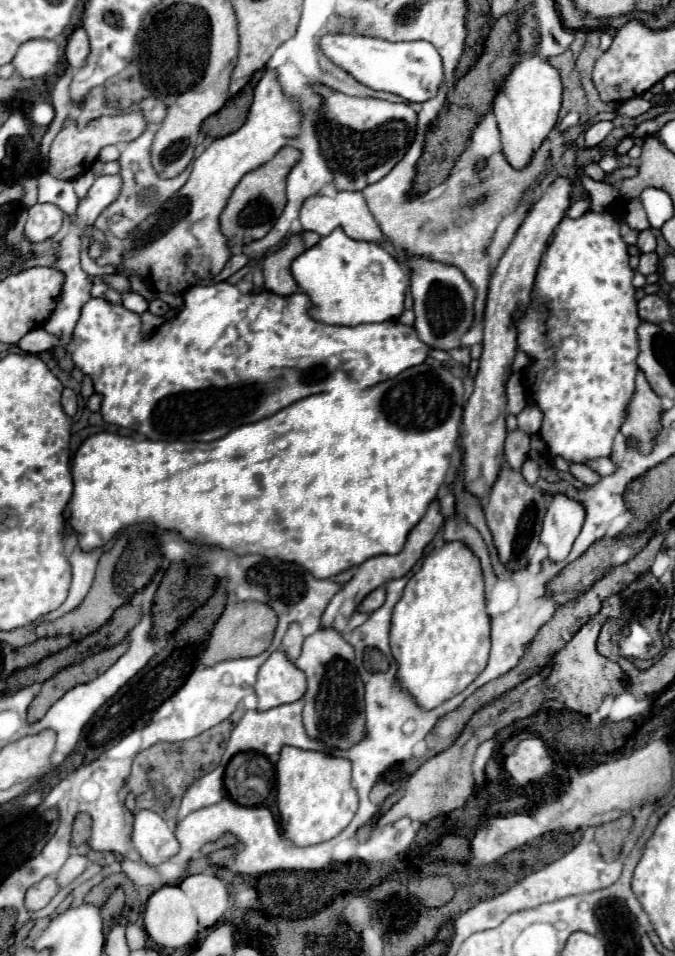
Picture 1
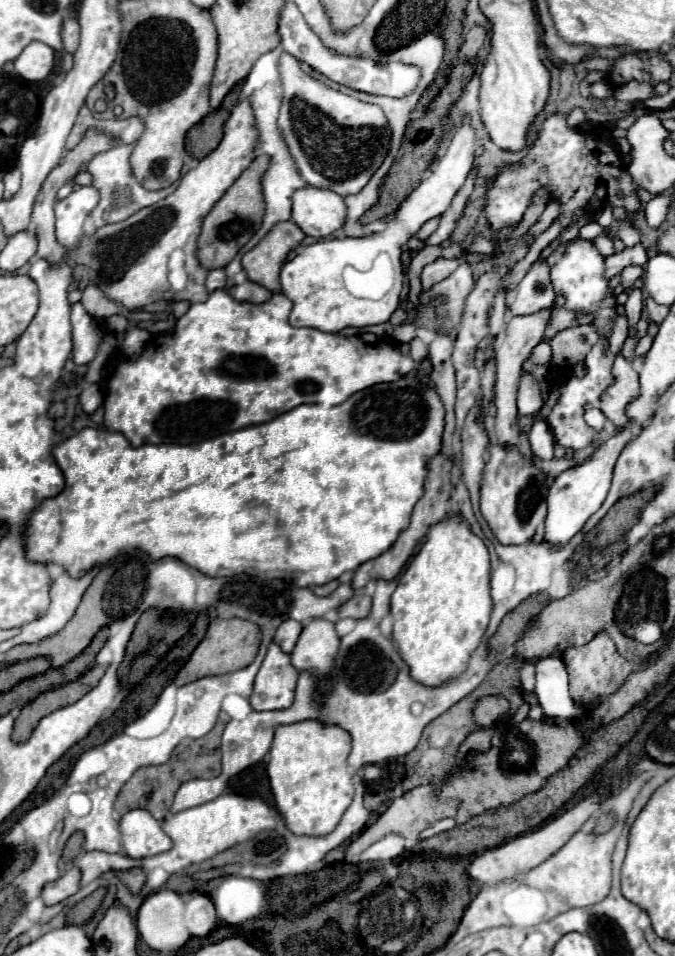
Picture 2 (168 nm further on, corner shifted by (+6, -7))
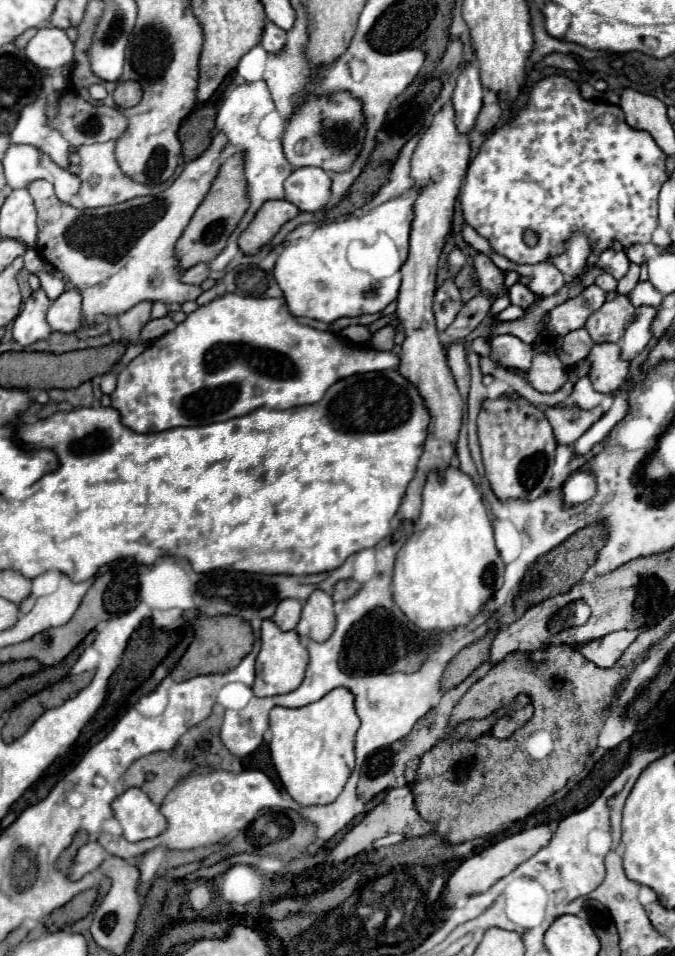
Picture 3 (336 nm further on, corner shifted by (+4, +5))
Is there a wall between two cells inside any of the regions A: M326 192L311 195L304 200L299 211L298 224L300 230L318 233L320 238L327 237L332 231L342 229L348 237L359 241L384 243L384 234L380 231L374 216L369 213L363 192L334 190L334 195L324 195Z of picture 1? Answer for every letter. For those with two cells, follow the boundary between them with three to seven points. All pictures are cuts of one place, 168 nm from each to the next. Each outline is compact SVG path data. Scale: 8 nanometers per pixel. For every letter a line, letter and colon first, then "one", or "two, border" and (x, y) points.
A: one

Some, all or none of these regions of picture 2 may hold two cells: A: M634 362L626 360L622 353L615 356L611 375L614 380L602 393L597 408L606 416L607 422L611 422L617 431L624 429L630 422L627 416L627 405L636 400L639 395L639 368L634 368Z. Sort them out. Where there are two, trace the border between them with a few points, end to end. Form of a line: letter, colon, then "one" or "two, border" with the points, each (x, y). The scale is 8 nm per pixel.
A: one

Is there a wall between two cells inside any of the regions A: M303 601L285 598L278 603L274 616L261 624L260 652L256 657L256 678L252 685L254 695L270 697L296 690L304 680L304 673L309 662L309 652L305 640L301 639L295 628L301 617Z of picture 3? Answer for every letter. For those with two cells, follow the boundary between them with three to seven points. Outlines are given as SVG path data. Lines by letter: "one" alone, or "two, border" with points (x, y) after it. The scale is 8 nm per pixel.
A: two, border (271, 618), (278, 627), (284, 630), (294, 630)

